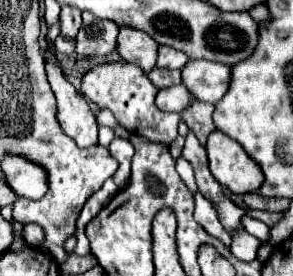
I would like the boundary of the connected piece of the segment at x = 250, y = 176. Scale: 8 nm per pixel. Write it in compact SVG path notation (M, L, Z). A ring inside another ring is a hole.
M213 131L207 139L209 171L235 195L257 193L265 181L261 167L245 155L243 147L221 131Z

